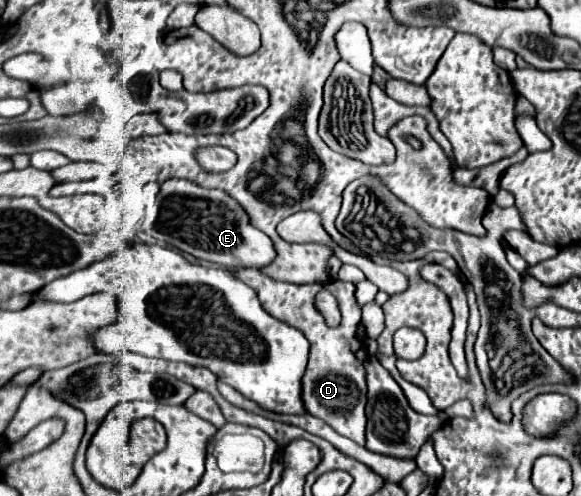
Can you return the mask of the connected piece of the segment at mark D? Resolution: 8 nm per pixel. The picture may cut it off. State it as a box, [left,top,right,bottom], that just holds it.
[233,269,369,445]

